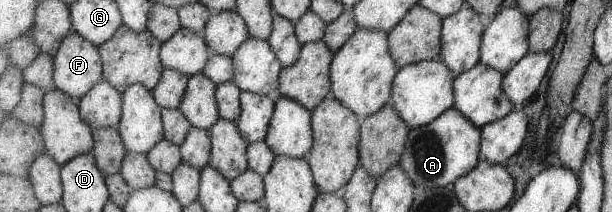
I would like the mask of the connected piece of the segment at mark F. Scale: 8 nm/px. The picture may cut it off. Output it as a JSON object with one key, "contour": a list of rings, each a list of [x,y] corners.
{"contour":[[[77,31],[64,37],[54,56],[54,80],[56,89],[77,100],[107,80],[99,45]]]}

